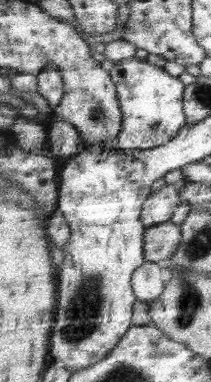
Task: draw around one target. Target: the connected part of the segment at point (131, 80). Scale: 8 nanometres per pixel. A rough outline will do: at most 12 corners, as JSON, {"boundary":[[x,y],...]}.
{"boundary":[[146,59],[110,70],[116,149],[167,145],[187,126],[185,87]]}

